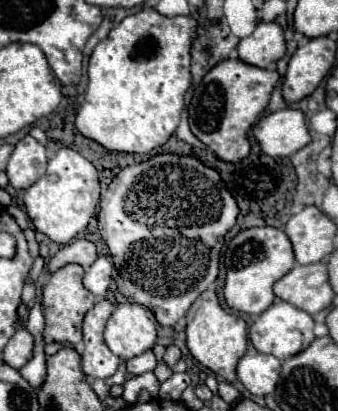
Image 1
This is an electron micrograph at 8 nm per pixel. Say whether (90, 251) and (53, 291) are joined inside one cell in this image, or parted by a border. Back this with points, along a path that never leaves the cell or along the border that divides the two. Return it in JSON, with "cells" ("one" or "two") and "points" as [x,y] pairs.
{"cells":"two","points":[[49,274],[53,274],[61,269],[61,267],[70,264],[81,265],[85,271]]}

